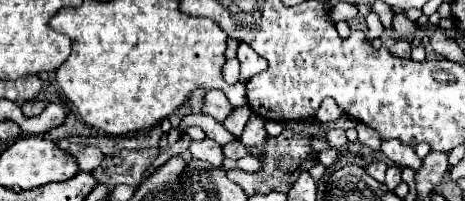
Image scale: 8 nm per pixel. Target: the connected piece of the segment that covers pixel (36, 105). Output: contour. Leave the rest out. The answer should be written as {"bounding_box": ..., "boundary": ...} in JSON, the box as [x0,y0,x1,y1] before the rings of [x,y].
{"bounding_box":[22,99,46,117],"boundary":[[[32,99],[32,101],[26,101],[26,103],[22,105],[22,113],[24,113],[26,117],[32,117],[32,115],[38,115],[38,113],[42,113],[42,111],[44,111],[44,107],[46,107],[46,101]]]}

